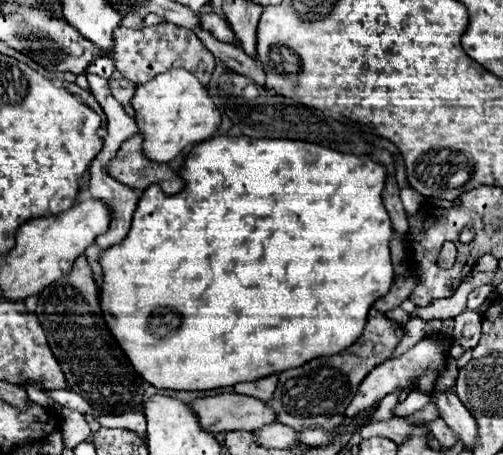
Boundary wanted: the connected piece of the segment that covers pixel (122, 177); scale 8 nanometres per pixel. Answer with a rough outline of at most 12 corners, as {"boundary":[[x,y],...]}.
{"boundary":[[141,134],[121,144],[107,172],[135,190],[159,184],[167,196],[185,186],[167,164],[143,156]]}

